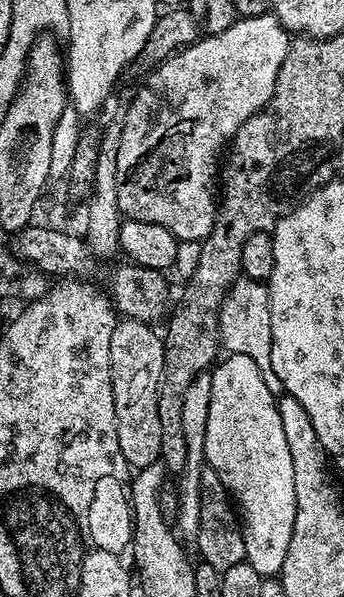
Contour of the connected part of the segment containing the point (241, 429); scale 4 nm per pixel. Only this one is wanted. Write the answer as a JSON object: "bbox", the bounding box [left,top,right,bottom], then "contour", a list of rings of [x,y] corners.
{"bbox":[205,354,297,577],"contour":[[[226,354],[212,368],[205,461],[219,473],[219,481],[235,500],[245,538],[245,562],[262,577],[280,576],[297,512],[295,465],[291,465],[277,400],[251,357]]]}

